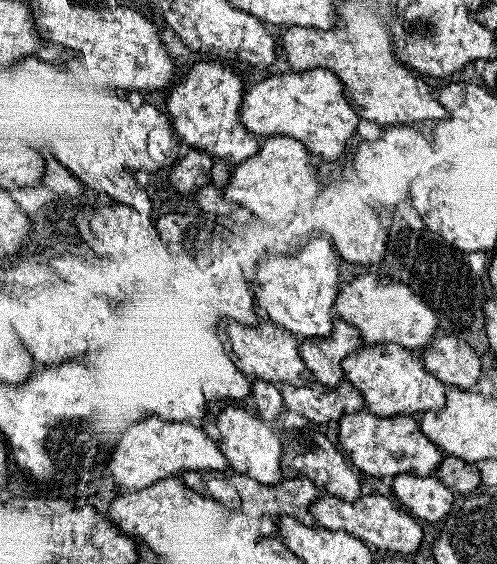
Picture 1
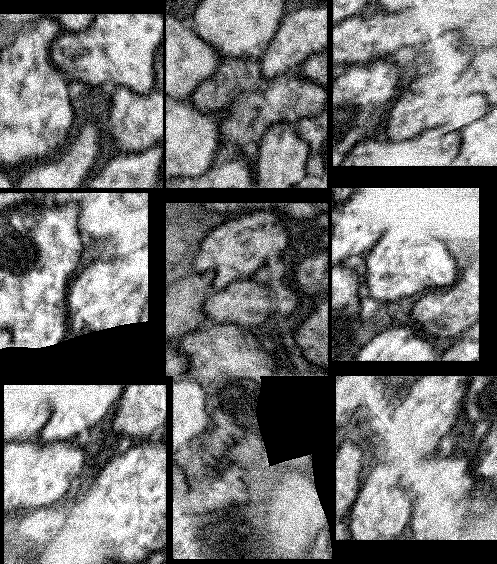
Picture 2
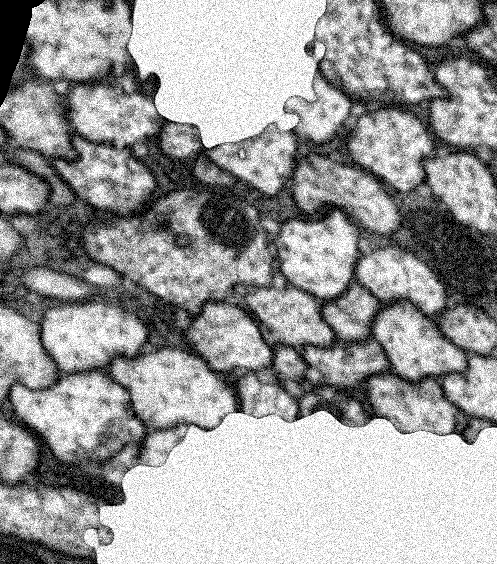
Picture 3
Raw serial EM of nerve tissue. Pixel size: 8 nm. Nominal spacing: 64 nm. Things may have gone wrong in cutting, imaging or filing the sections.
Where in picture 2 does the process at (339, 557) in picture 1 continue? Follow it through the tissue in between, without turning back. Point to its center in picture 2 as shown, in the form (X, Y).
(304, 31)

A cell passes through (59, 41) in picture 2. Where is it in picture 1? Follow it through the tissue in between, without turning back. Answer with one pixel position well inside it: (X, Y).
(310, 106)

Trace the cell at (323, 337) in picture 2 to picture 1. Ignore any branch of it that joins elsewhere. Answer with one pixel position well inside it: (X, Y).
(206, 106)

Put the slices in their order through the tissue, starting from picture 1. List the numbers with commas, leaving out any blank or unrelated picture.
1, 3, 2

